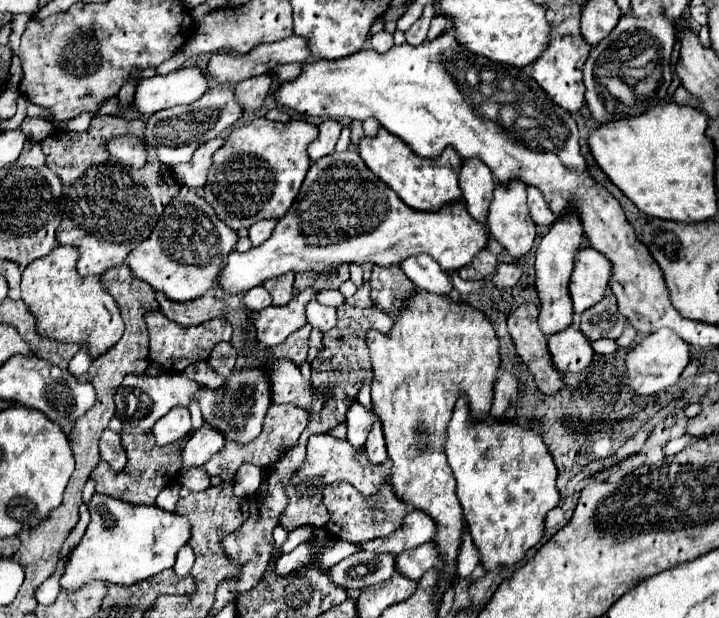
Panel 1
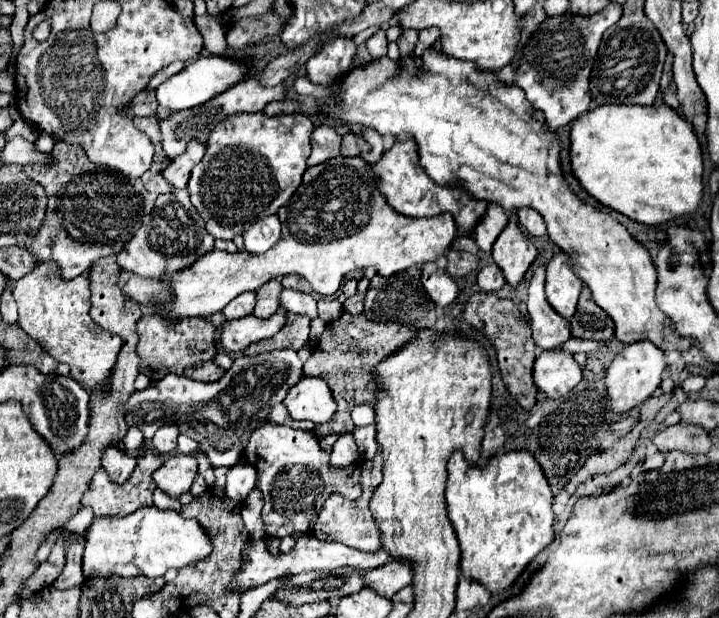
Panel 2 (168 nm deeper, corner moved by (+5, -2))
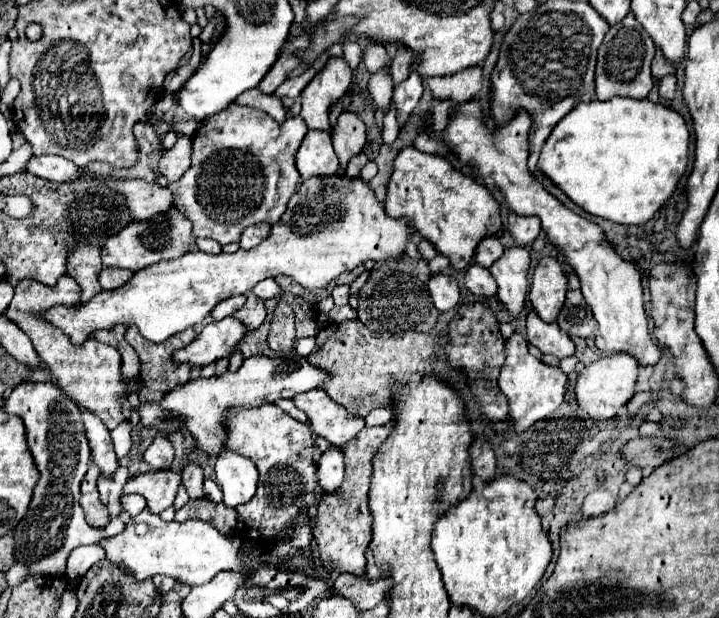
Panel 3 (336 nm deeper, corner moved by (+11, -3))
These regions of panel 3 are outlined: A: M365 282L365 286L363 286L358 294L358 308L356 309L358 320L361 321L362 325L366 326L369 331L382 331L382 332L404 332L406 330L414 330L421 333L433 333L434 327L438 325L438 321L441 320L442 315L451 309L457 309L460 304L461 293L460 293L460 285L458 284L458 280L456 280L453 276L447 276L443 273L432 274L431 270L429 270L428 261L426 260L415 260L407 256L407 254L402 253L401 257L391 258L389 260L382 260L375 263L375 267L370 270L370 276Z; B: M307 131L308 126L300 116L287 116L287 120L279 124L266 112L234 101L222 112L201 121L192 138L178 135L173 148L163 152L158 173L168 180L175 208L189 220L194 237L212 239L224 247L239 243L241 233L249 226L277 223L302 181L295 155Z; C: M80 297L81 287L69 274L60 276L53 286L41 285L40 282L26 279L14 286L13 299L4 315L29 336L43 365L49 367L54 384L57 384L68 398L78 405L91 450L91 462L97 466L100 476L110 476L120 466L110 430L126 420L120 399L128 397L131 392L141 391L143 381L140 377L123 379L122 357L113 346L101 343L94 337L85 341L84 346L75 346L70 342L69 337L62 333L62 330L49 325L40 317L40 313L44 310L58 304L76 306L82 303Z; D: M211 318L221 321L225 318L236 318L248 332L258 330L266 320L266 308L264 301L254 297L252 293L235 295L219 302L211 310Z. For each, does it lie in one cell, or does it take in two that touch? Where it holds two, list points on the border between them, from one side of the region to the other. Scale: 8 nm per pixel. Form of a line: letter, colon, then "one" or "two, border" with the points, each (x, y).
A: two, border (434, 275), (428, 281), (428, 294), (435, 307), (442, 314)
B: two, border (191, 138), (190, 166), (175, 181), (169, 183)
C: two, border (78, 405), (83, 405), (92, 411), (109, 430)
D: two, border (246, 295), (244, 303), (232, 316)

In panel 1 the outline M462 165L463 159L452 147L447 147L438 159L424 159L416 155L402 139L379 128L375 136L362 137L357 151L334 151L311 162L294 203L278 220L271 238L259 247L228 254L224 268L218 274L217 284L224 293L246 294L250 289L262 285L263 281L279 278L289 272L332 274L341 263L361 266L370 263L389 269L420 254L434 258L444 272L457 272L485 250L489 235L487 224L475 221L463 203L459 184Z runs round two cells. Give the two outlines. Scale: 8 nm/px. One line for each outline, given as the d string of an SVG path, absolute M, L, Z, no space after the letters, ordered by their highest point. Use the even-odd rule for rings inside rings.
M379 128L375 136L364 136L357 145L358 154L372 171L411 209L436 212L445 205L463 201L459 174L463 159L452 147L447 147L438 159L424 159L416 155L402 139Z
M344 150L341 153L334 151L324 158L311 162L294 203L278 220L271 238L259 247L242 253L232 251L228 254L224 268L220 269L218 274L217 284L222 287L224 293L246 294L250 289L262 285L263 281L279 278L289 272L332 274L341 263L361 266L370 263L372 266L389 269L400 266L401 261L420 254L434 258L444 272L457 272L460 267L468 266L480 251L485 250L488 235L487 224L475 221L468 214L463 201L445 205L436 212L411 209L388 185L373 175L358 151Z

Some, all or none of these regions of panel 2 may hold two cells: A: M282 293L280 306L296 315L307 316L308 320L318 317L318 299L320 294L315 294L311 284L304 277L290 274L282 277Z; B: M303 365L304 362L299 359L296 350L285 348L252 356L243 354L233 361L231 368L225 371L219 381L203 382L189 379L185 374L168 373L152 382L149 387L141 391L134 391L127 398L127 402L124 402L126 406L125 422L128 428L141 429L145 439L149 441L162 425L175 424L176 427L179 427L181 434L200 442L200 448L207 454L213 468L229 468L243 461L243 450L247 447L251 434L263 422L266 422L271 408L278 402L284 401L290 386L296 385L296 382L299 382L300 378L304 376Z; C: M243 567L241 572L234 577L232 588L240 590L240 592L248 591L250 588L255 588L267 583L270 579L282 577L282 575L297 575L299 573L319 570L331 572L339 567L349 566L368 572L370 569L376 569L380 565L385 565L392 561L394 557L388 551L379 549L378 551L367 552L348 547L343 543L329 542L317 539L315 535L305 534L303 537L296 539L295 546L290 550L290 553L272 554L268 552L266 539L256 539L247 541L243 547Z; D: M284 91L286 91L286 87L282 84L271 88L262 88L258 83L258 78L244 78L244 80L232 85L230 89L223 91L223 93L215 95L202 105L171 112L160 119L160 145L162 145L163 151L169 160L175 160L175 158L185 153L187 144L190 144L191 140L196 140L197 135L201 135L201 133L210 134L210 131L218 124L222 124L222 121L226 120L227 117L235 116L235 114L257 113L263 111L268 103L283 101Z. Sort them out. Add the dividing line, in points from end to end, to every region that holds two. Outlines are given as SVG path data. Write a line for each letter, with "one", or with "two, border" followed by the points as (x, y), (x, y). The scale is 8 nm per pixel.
A: two, border (284, 288), (288, 287), (305, 293), (311, 293), (317, 299)
B: one
C: one
D: one

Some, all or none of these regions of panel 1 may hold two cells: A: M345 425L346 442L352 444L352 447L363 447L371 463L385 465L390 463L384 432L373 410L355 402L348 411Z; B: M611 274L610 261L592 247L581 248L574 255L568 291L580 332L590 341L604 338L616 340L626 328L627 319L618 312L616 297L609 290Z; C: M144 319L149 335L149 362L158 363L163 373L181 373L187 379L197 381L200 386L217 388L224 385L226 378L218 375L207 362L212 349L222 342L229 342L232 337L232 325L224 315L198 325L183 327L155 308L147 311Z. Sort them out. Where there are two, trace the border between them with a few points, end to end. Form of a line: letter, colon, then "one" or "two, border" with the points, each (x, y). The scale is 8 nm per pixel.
A: two, border (375, 417), (368, 432), (363, 446)
B: two, border (610, 291), (593, 304), (576, 317)
C: two, border (206, 361), (192, 362), (182, 373)

